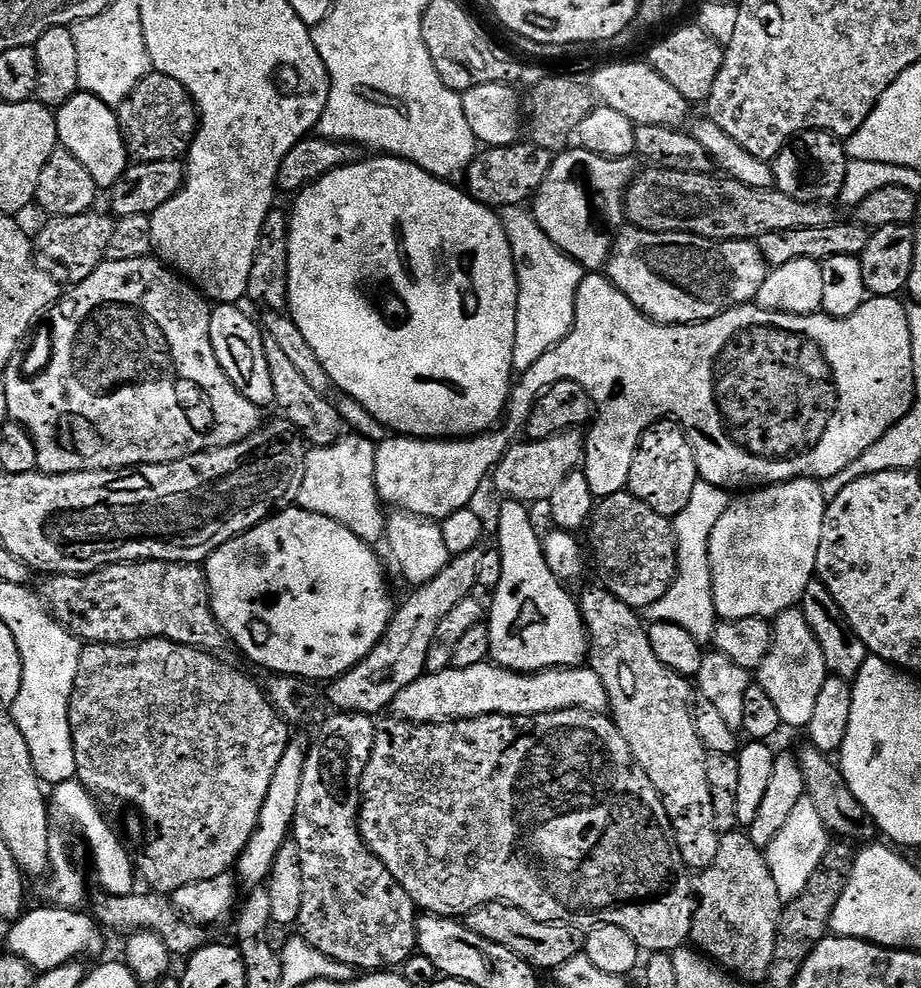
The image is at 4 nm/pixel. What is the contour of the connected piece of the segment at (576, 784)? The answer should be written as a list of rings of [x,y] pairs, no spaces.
[[[571,708],[570,710],[538,714],[537,716],[475,716],[469,720],[441,720],[438,724],[413,724],[411,720],[391,719],[379,721],[376,724],[374,750],[370,754],[370,762],[360,779],[360,790],[362,793],[359,822],[360,837],[364,840],[367,848],[372,851],[373,856],[376,856],[382,862],[382,866],[386,866],[386,870],[390,870],[390,874],[402,886],[402,890],[406,890],[406,894],[410,894],[410,898],[416,903],[417,909],[433,916],[464,918],[474,909],[481,908],[487,904],[509,904],[526,914],[530,914],[530,918],[534,918],[538,922],[571,924],[573,926],[581,926],[580,924],[584,924],[583,926],[594,924],[622,926],[622,930],[626,930],[626,934],[630,934],[630,938],[634,938],[636,945],[648,954],[654,952],[667,952],[671,954],[677,948],[683,948],[689,943],[692,934],[692,914],[694,911],[694,884],[690,876],[688,880],[690,869],[684,863],[682,854],[676,845],[676,839],[672,833],[672,823],[666,814],[666,806],[662,802],[662,798],[654,790],[650,778],[646,778],[646,774],[640,769],[636,759],[632,757],[632,751],[626,742],[626,738],[622,738],[622,734],[616,729],[616,725],[612,723],[607,715],[599,712],[588,712],[584,708]]]

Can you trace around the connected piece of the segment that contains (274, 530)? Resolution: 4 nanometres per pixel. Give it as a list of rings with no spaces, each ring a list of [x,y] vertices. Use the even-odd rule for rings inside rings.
[[[293,506],[285,508],[264,520],[260,524],[255,524],[248,532],[237,534],[233,540],[226,542],[217,552],[212,553],[206,561],[206,575],[208,577],[208,592],[212,596],[212,613],[216,616],[216,621],[224,629],[227,639],[232,640],[257,664],[260,668],[269,668],[269,673],[301,678],[305,676],[308,680],[324,680],[331,682],[346,674],[382,638],[382,634],[387,630],[388,624],[392,621],[394,611],[394,600],[388,597],[388,588],[384,585],[384,568],[380,565],[380,560],[375,556],[373,545],[367,544],[362,538],[358,538],[346,526],[334,522],[334,518],[326,518],[317,512],[307,512],[305,508]]]

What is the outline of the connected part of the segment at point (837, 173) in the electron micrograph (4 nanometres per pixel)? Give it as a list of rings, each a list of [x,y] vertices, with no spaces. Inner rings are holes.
[[[800,132],[785,144],[771,161],[772,179],[777,192],[807,204],[832,204],[839,201],[849,164],[844,145],[830,132]]]

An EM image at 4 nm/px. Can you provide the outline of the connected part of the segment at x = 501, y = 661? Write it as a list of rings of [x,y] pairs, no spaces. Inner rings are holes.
[[[545,571],[543,575],[544,584],[508,584],[509,582],[502,582],[491,593],[492,613],[489,611],[486,616],[488,633],[490,634],[490,650],[488,655],[501,668],[509,668],[511,672],[545,672],[548,668],[570,668],[579,665],[588,655],[588,632],[584,628],[583,620],[580,617],[580,605],[577,597],[575,595],[572,597],[564,589],[567,587],[552,572]]]

